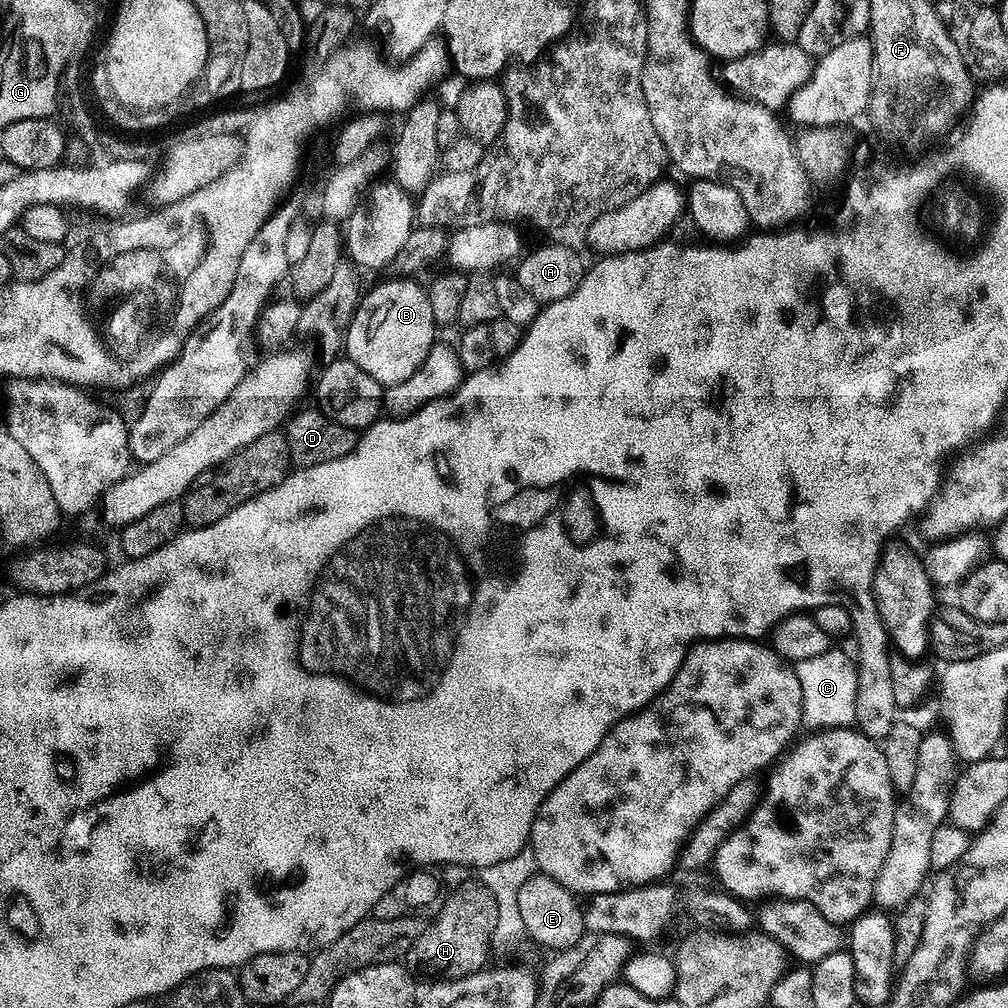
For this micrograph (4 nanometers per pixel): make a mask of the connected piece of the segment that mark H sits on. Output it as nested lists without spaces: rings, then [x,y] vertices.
[[[480,878],[463,880],[459,888],[451,889],[443,897],[439,912],[431,917],[418,942],[410,946],[406,957],[407,967],[413,973],[421,972],[428,976],[424,978],[445,980],[481,971],[489,963],[488,951],[496,936],[499,917],[500,903],[494,898],[490,886],[486,886]]]

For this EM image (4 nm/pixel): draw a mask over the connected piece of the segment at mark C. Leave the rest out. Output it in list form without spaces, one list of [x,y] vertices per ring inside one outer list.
[[[836,646],[818,654],[818,658],[806,658],[795,661],[794,667],[798,674],[798,682],[802,685],[802,710],[800,723],[808,730],[825,728],[847,728],[856,722],[856,662]]]

